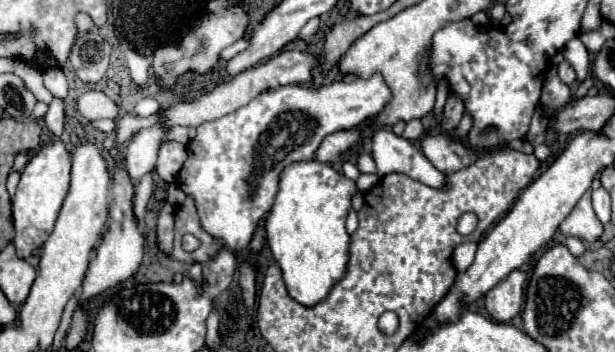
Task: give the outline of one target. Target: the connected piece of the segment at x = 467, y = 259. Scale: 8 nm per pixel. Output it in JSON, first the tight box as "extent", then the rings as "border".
{"extent":[453,242,478,272],"border":[[[465,242],[457,246],[453,252],[453,264],[459,272],[465,271],[473,262],[478,244]]]}

